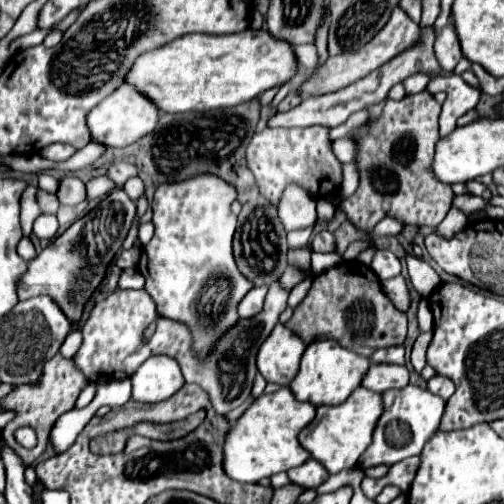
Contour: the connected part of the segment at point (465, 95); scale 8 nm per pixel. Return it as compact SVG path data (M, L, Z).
M458 74L452 76L438 76L428 84L430 92L444 90L448 94L446 102L443 103L439 117L440 137L446 137L456 128L458 116L472 110L480 98L480 90L466 84Z

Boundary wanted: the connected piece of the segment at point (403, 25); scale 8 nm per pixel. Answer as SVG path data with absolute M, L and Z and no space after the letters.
M396 6L392 10L392 16L386 22L386 26L368 44L364 44L358 52L346 52L346 54L340 54L340 56L330 56L318 70L314 70L300 84L298 92L300 92L300 96L306 98L306 96L320 96L320 94L342 90L342 88L350 86L352 82L364 78L372 70L380 68L382 64L386 64L390 58L394 58L394 54L400 54L402 50L406 50L406 46L412 46L416 40L418 40L418 24L412 22L412 18L400 6Z

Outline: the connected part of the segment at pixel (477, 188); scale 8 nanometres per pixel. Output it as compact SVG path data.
M478 180L466 182L466 188L468 188L470 194L476 194L476 196L480 196L480 198L484 198L484 200L488 200L488 198L492 196L492 192L490 192L482 182L478 182Z

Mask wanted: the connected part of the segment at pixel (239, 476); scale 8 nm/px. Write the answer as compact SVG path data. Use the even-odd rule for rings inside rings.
M288 388L258 396L226 436L226 474L238 482L262 482L278 472L302 466L312 454L302 448L298 434L314 420L314 416L316 406L310 402L298 402Z

